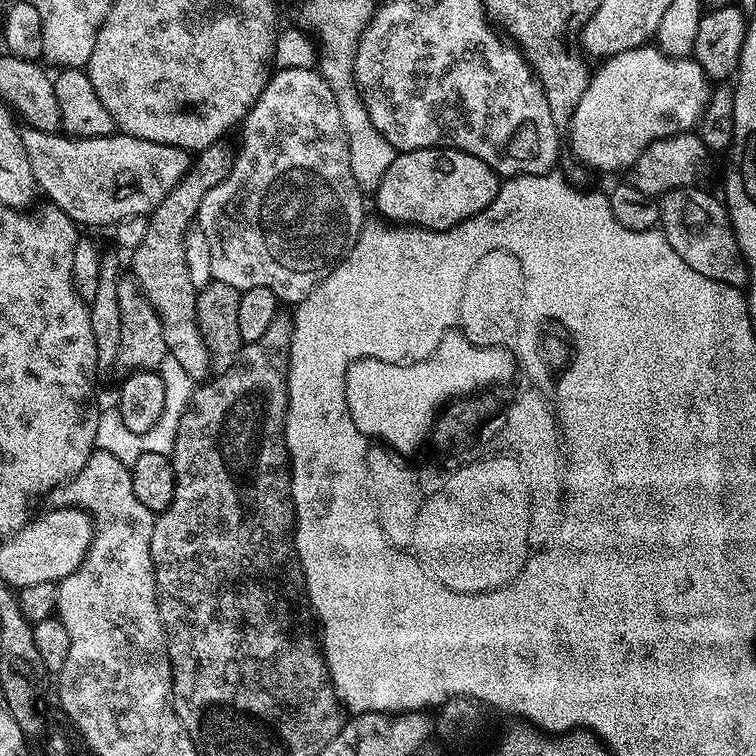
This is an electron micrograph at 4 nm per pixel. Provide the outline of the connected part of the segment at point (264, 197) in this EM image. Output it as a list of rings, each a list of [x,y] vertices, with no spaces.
[[[277,69],[269,77],[267,85],[259,98],[255,100],[254,106],[244,116],[238,125],[240,132],[240,149],[235,149],[232,168],[226,174],[226,178],[206,198],[202,198],[198,227],[206,234],[206,242],[210,242],[210,266],[212,267],[212,278],[218,282],[226,282],[226,286],[234,286],[238,289],[253,288],[254,286],[266,286],[276,295],[277,301],[284,300],[289,306],[295,306],[301,300],[327,278],[329,272],[348,255],[348,251],[354,246],[354,242],[360,237],[365,227],[364,220],[364,198],[365,193],[361,191],[358,181],[355,180],[351,169],[351,154],[348,148],[347,132],[343,128],[342,118],[338,104],[330,86],[323,80],[319,71],[315,69]]]

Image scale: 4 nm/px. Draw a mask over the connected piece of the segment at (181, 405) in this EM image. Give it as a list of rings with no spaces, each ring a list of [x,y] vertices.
[[[171,354],[162,358],[158,371],[162,378],[162,386],[166,386],[166,406],[162,406],[162,418],[158,418],[158,422],[154,422],[154,426],[150,426],[150,430],[146,430],[146,434],[134,434],[134,430],[126,430],[126,422],[122,422],[120,413],[115,407],[103,409],[98,418],[98,434],[96,435],[96,448],[99,451],[114,454],[114,458],[118,458],[118,462],[129,466],[138,462],[138,458],[142,458],[142,454],[162,454],[171,457],[180,419],[189,404],[192,403],[194,382]]]

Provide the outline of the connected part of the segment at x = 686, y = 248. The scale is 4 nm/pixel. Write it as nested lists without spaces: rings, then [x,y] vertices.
[[[700,186],[667,192],[659,201],[660,223],[666,242],[674,246],[674,254],[686,262],[698,276],[714,282],[726,282],[741,290],[748,287],[748,261],[740,254],[738,238],[732,229],[727,207],[719,195],[711,196]]]

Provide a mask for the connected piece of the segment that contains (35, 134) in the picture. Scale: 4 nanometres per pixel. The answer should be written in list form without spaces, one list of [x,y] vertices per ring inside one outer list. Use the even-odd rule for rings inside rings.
[[[24,126],[20,128],[20,137],[22,146],[26,146],[26,158],[30,158],[30,170],[34,170],[37,189],[43,195],[45,192],[77,226],[115,226],[135,216],[148,216],[178,186],[190,163],[186,150],[123,134],[73,138]]]

